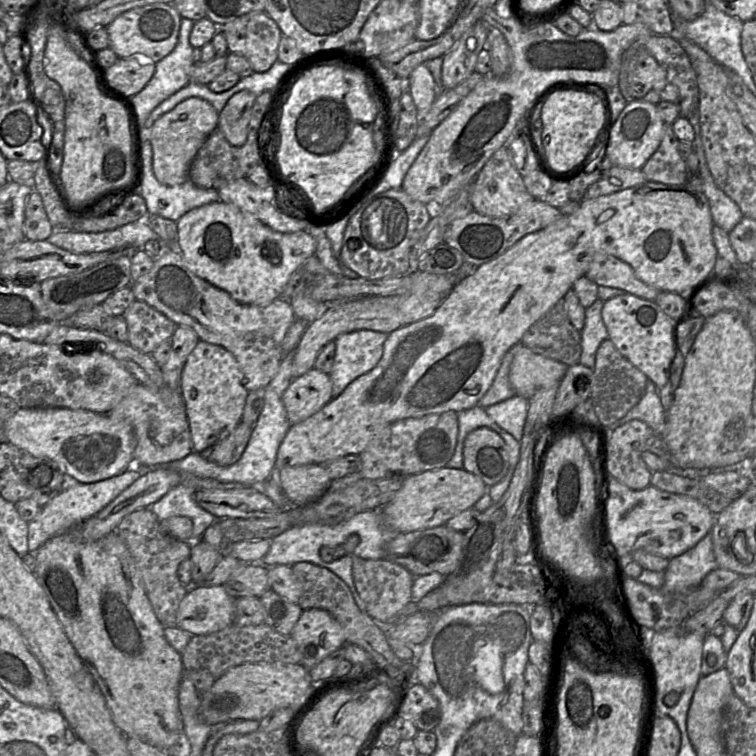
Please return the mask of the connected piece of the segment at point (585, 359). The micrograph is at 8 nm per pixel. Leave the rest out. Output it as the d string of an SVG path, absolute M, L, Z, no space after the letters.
M597 299L585 309L585 325L580 332L581 355L579 363L594 371L596 352L602 341L609 338L607 328L602 319L603 300Z

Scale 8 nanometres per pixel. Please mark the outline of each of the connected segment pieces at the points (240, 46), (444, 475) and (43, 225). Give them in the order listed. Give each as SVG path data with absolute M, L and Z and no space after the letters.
M265 11L249 12L219 29L224 32L228 52L244 56L254 72L266 72L278 60L282 33Z
M443 467L405 477L400 490L380 510L393 531L411 532L445 525L452 517L473 507L485 493L487 486L478 476L463 468Z
M34 190L28 196L24 213L24 237L31 241L44 241L53 233L53 226L45 211L40 194Z

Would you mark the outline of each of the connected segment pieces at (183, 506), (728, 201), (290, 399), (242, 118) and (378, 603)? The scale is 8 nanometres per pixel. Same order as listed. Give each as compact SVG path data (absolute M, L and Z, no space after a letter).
M180 484L150 506L160 521L173 516L189 517L193 522L191 542L201 539L205 530L217 520L196 503L193 497L195 491L192 485Z
M699 108L698 112L686 118L690 121L695 132L692 145L699 159L699 176L702 179L702 193L709 202L714 224L729 233L741 221L744 215L739 206L716 185L708 168L700 134Z
M313 367L294 378L282 400L291 425L309 418L333 399L329 374Z
M248 90L235 94L219 114L218 128L230 145L242 147L248 138L248 124L257 96Z
M354 558L352 576L356 589L366 604L366 613L380 625L411 602L414 576L403 566L388 559Z

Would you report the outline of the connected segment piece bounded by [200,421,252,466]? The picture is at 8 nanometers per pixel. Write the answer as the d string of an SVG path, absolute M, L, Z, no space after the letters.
M242 421L224 439L203 450L200 455L221 466L229 466L242 456L252 433L252 427Z

